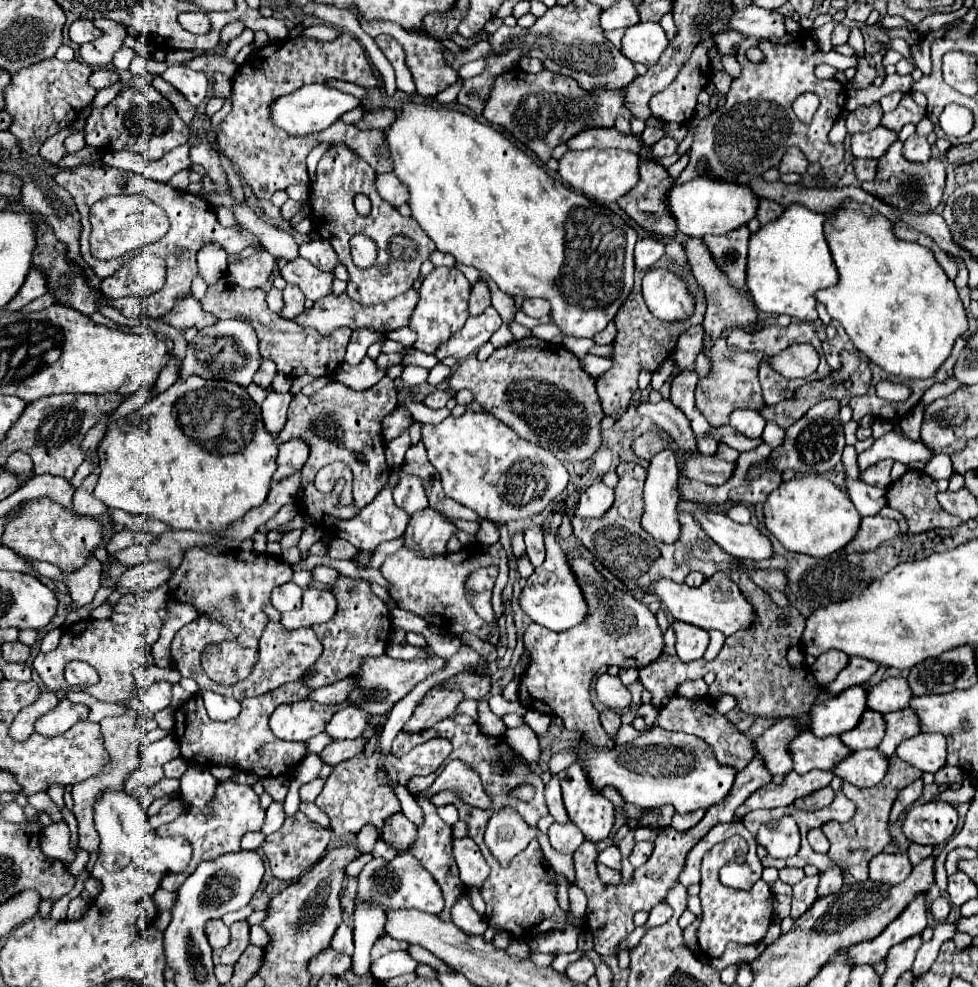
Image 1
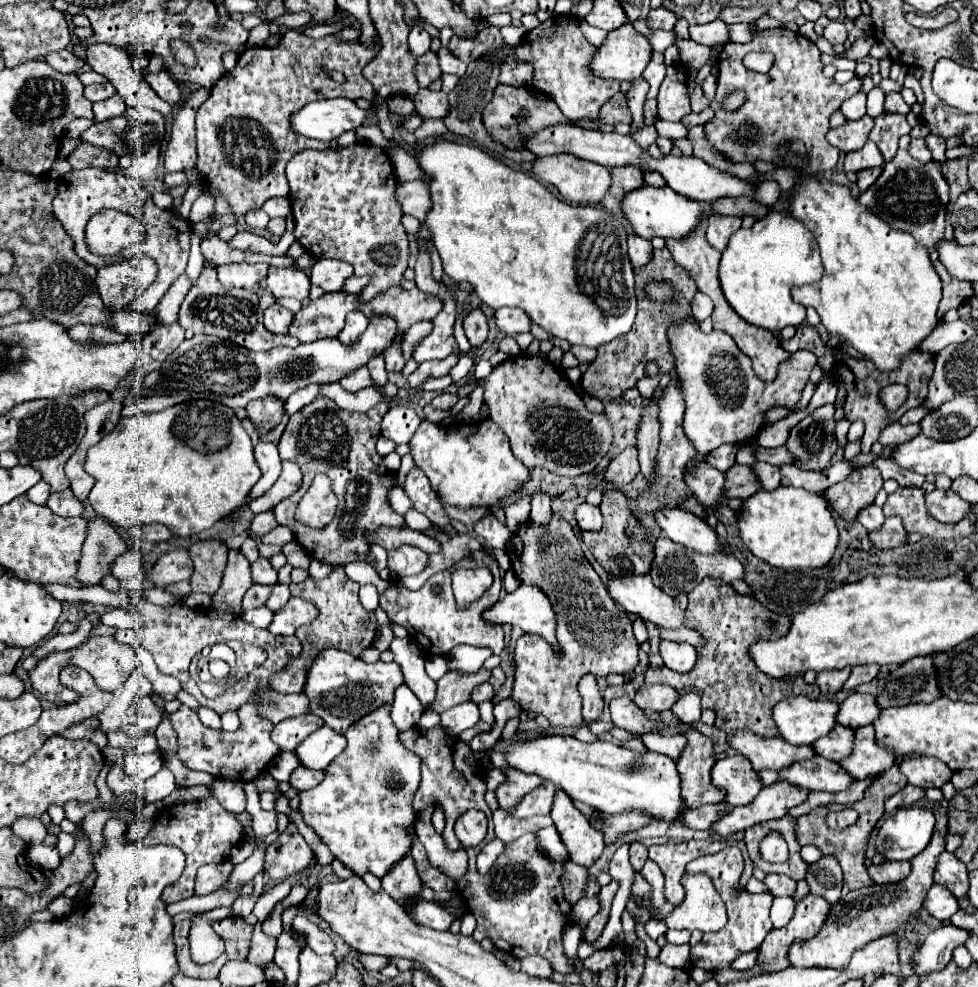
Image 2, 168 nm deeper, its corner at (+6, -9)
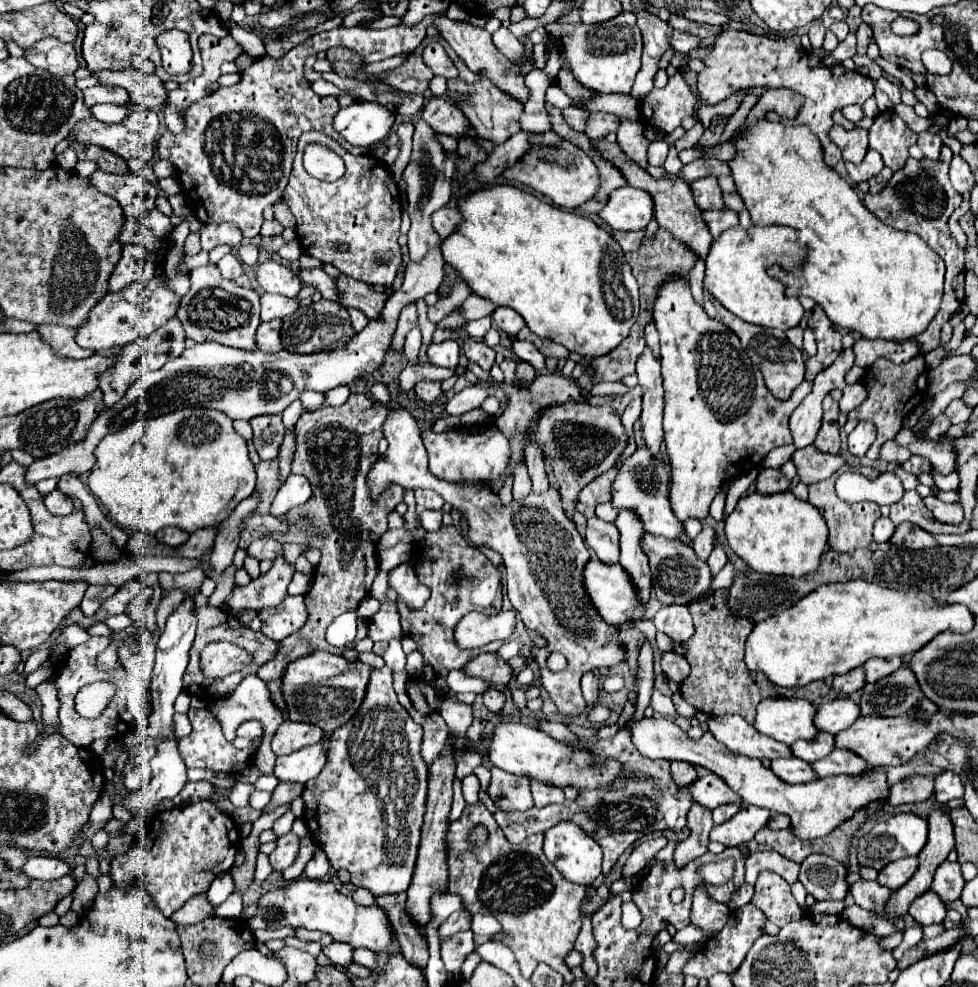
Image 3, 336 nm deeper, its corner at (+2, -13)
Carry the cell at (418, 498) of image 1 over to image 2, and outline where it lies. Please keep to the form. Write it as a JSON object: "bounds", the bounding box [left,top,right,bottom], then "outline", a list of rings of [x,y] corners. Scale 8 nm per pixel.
{"bounds":[388,484,412,514],"outline":[[[398,484],[390,490],[390,498],[388,498],[388,500],[390,500],[390,506],[392,506],[398,514],[406,514],[406,512],[412,508],[412,504],[410,504],[404,488],[400,488]]]}

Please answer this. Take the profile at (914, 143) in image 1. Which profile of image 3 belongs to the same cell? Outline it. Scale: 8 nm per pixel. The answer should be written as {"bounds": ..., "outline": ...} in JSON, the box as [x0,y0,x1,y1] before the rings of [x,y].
{"bounds":[918,132,942,160],"outline":[[[920,132],[918,134],[918,148],[924,152],[926,158],[936,160],[940,156],[940,148],[942,148],[942,138],[938,134],[932,132]]]}

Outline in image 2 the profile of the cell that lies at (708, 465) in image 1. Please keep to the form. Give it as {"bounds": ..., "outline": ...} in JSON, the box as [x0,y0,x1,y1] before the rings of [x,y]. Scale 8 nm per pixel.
{"bounds":[724,464,760,500],"outline":[[[734,464],[726,472],[724,498],[742,498],[742,500],[746,500],[748,496],[756,494],[758,490],[760,490],[760,482],[756,482],[756,474],[752,474],[750,466]]]}

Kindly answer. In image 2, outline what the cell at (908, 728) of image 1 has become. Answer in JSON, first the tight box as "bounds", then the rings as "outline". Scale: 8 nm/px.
{"bounds":[838,726,896,780],"outline":[[[860,726],[854,730],[854,734],[856,744],[852,748],[852,754],[838,762],[846,774],[852,774],[852,778],[862,780],[870,774],[880,774],[888,770],[896,762],[896,758],[886,748],[880,748],[876,744],[872,726]]]}

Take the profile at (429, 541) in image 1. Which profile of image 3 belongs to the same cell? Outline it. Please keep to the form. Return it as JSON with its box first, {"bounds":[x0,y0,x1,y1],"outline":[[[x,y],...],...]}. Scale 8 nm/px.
{"bounds":[390,564,430,610],"outline":[[[400,564],[390,572],[390,586],[398,592],[398,600],[408,602],[412,610],[418,610],[430,598],[430,590],[418,582],[416,570],[410,564]]]}

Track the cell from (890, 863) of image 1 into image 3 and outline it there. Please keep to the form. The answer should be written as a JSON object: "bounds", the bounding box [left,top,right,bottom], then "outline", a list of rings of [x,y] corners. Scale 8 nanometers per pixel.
{"bounds":[878,858,918,890],"outline":[[[902,858],[896,860],[888,866],[884,866],[878,874],[878,882],[890,890],[896,890],[900,886],[904,886],[916,872],[918,868],[918,858]]]}

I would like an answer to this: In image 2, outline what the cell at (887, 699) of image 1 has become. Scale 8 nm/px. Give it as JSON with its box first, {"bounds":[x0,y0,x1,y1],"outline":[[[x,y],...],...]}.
{"bounds":[836,692,880,728],"outline":[[[854,692],[844,702],[840,702],[836,724],[848,726],[848,728],[868,726],[878,714],[880,714],[880,708],[874,704],[874,696]]]}

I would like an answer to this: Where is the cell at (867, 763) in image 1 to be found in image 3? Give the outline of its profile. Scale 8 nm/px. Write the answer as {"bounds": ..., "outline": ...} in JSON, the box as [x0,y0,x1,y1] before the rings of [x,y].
{"bounds":[772,758,818,784],"outline":[[[778,758],[772,762],[772,772],[780,776],[788,784],[798,784],[798,782],[814,782],[818,780],[818,774],[808,762],[802,762],[800,758]]]}

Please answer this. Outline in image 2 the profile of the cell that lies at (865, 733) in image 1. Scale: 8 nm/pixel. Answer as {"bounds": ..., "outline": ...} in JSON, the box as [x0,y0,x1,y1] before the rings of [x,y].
{"bounds":[812,726,854,762],"outline":[[[834,726],[824,738],[818,738],[816,742],[812,742],[812,748],[816,750],[818,756],[838,762],[838,760],[842,760],[844,756],[850,754],[852,744],[854,744],[852,728]]]}

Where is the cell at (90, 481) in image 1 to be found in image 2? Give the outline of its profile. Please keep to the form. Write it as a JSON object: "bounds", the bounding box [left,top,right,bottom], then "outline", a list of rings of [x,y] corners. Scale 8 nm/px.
{"bounds":[46,490,84,516],"outline":[[[72,490],[52,492],[46,506],[58,516],[82,516],[84,514],[84,506],[80,500],[74,498]]]}

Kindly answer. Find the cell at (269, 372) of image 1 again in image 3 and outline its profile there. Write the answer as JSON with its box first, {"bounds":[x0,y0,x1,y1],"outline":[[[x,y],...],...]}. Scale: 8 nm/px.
{"bounds":[250,414,286,460],"outline":[[[270,414],[270,416],[256,416],[250,420],[252,430],[254,430],[254,446],[256,452],[260,454],[262,460],[272,460],[280,452],[282,438],[286,434],[286,428],[282,424],[280,414]]]}

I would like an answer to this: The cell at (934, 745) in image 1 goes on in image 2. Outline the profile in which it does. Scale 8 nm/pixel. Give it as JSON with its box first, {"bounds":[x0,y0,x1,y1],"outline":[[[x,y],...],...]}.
{"bounds":[898,756,952,788],"outline":[[[906,756],[898,766],[908,782],[920,788],[942,788],[952,778],[952,770],[932,756]]]}

